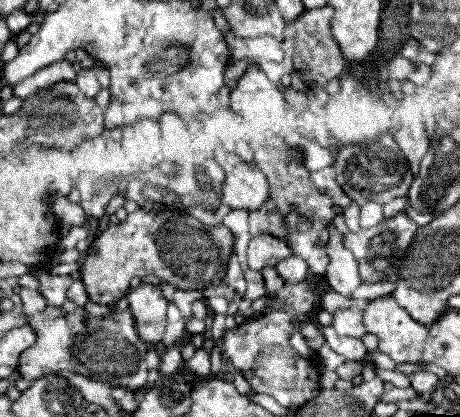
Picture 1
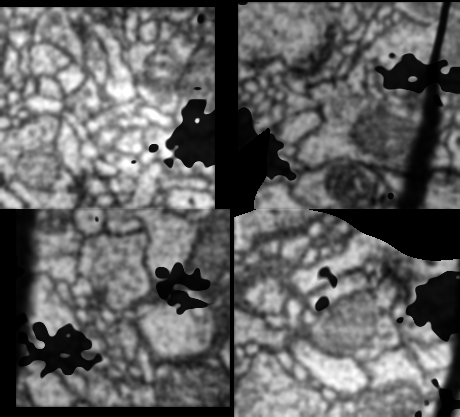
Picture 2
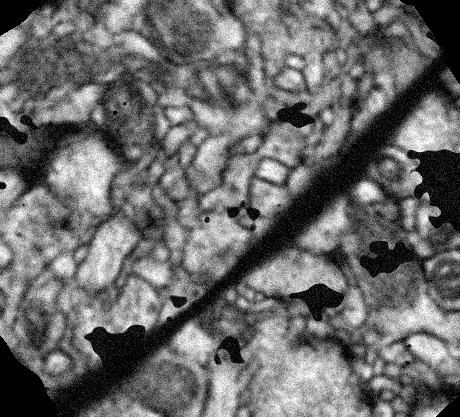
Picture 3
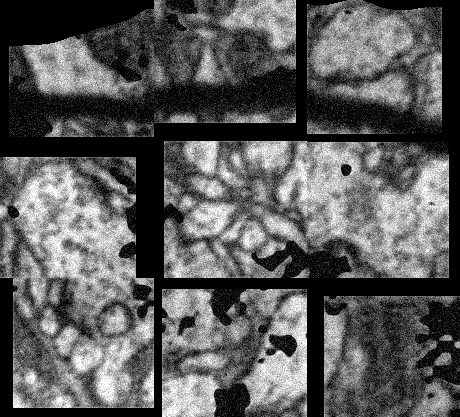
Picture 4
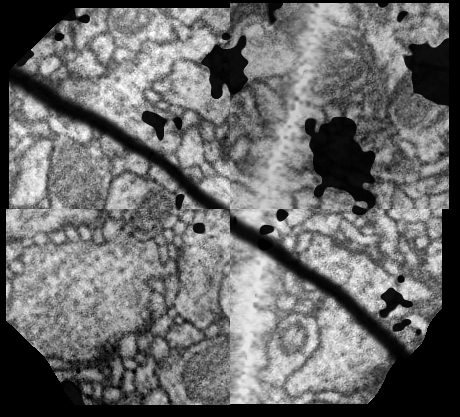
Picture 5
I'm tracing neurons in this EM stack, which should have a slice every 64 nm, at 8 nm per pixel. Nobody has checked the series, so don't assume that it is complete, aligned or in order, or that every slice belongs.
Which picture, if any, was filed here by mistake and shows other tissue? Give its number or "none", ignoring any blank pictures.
4

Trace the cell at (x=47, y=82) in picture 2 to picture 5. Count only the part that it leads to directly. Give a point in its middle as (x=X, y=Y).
(x=296, y=214)

